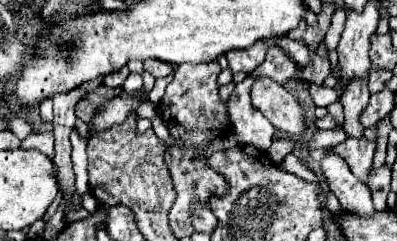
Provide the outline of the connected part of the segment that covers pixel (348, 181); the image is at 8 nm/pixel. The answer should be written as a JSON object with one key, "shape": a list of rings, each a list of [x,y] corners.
{"shape":[[[328,153],[322,159],[322,175],[330,187],[330,191],[338,197],[340,205],[348,211],[354,211],[358,215],[372,215],[374,205],[368,187],[352,175],[348,169],[348,163],[334,153]]]}

